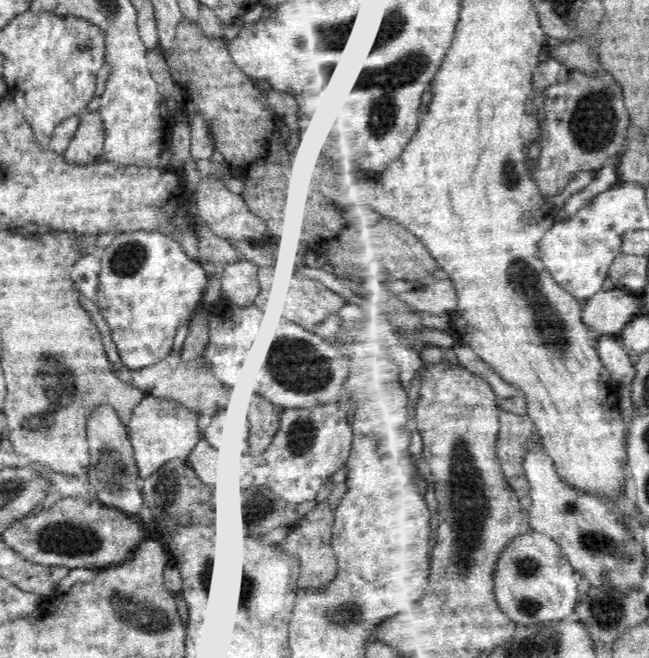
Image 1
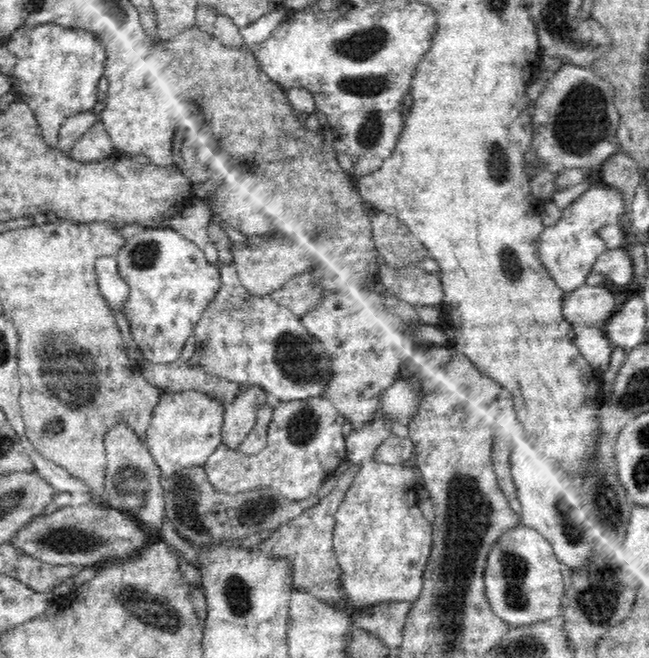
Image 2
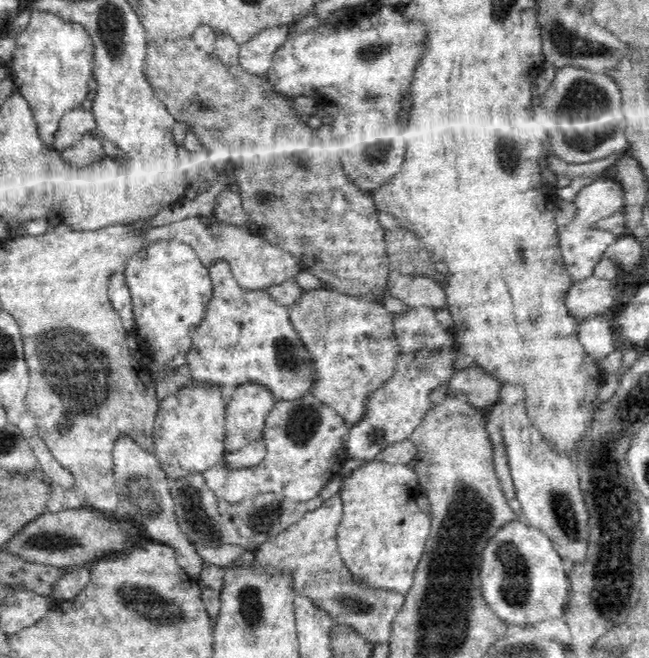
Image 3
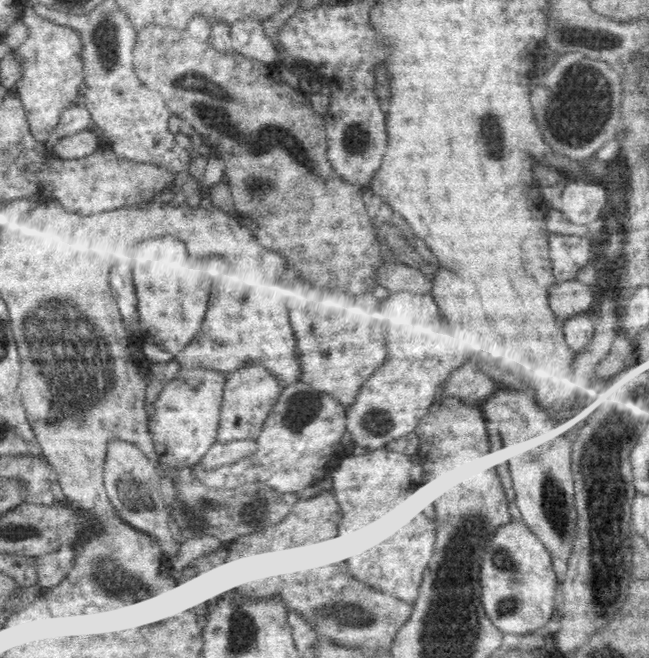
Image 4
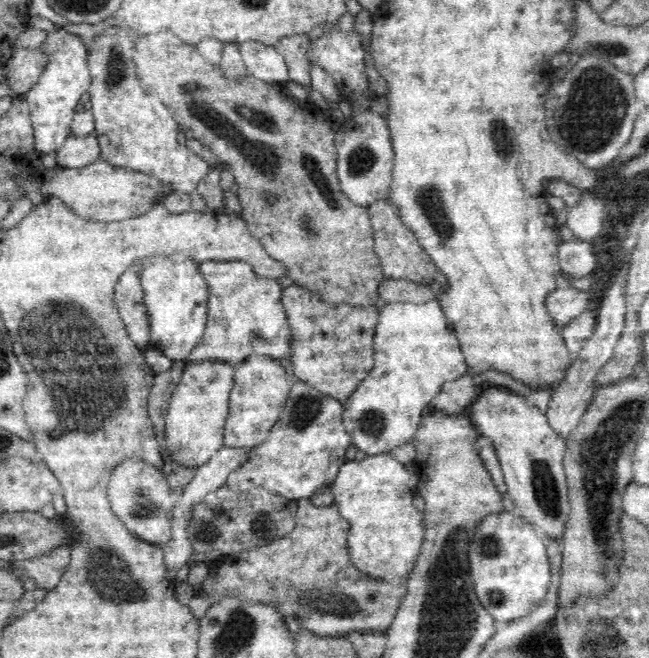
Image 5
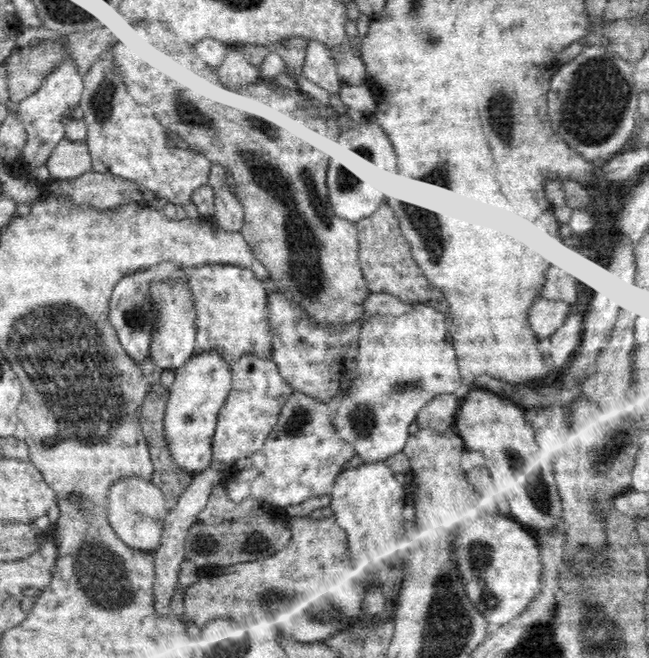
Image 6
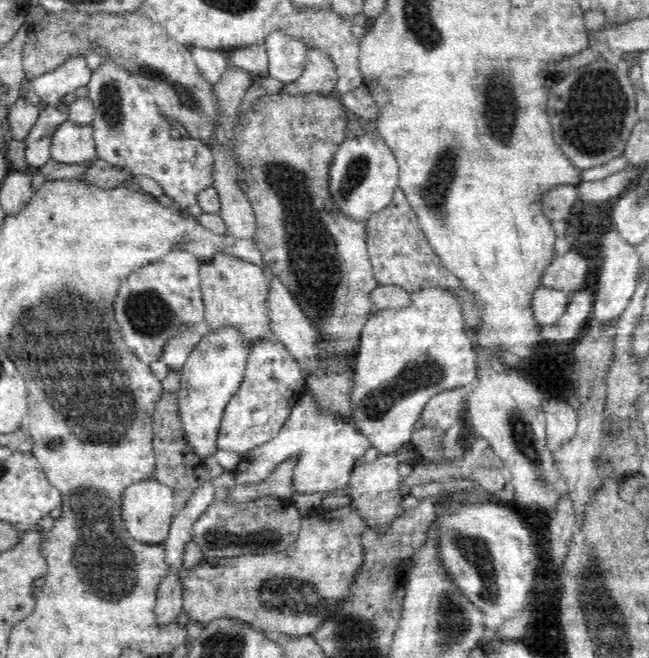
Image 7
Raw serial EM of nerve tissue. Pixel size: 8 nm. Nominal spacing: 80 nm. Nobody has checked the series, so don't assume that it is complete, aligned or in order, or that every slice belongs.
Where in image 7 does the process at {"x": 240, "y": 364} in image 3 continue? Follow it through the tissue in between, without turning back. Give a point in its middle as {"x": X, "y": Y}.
{"x": 236, "y": 293}

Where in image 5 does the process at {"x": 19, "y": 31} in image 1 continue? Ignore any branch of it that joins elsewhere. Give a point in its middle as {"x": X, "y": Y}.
{"x": 53, "y": 101}

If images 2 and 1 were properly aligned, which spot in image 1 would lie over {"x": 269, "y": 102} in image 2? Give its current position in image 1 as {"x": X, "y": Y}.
{"x": 255, "y": 104}

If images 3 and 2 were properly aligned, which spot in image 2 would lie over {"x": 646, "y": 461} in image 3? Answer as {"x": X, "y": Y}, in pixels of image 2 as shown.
{"x": 638, "y": 456}

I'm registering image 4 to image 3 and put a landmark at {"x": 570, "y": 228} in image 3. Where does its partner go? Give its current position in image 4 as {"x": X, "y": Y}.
{"x": 554, "y": 231}

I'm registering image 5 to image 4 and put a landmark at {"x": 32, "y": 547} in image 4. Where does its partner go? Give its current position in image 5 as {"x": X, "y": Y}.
{"x": 35, "y": 553}

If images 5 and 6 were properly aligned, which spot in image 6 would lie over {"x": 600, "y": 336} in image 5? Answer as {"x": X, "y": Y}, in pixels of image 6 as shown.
{"x": 589, "y": 351}

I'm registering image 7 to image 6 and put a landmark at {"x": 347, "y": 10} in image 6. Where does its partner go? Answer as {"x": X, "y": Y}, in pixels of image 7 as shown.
{"x": 348, "y": 9}

